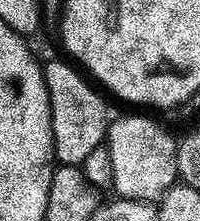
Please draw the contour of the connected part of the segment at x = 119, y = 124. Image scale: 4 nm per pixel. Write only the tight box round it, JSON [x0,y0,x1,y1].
[105,116,178,201]

